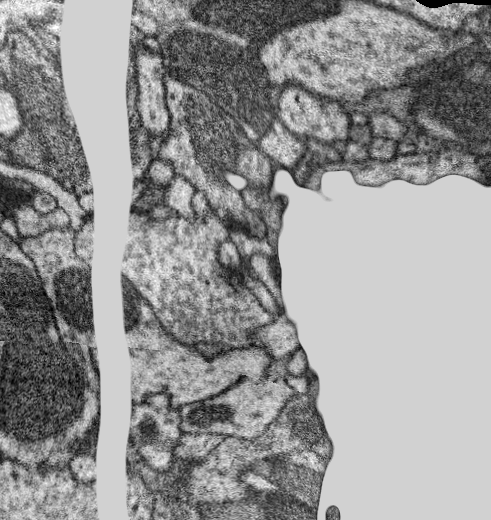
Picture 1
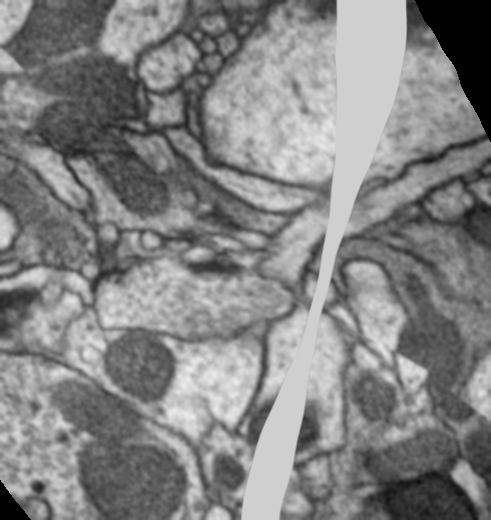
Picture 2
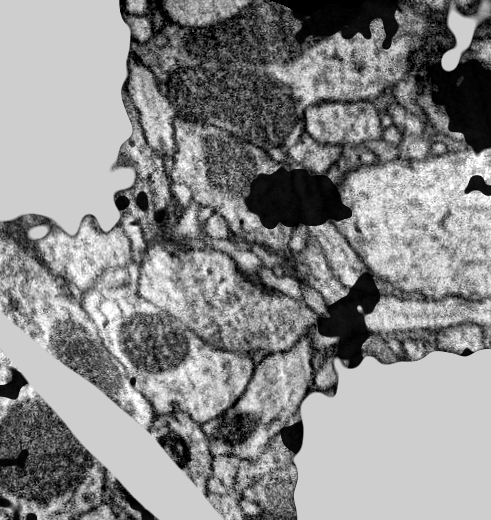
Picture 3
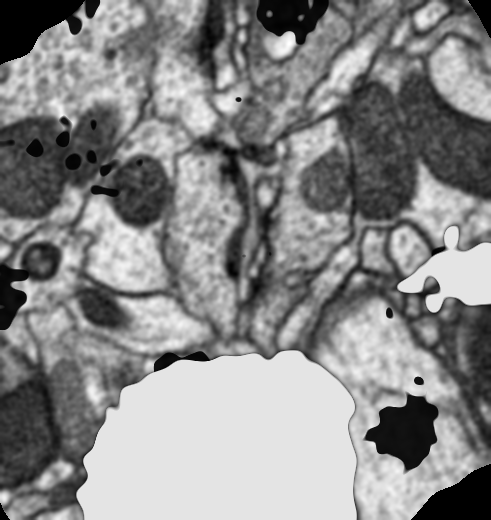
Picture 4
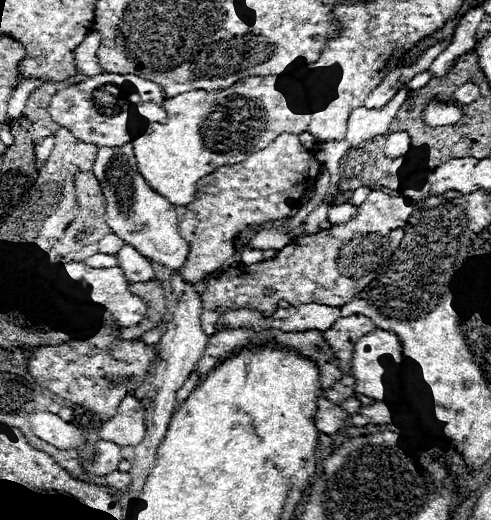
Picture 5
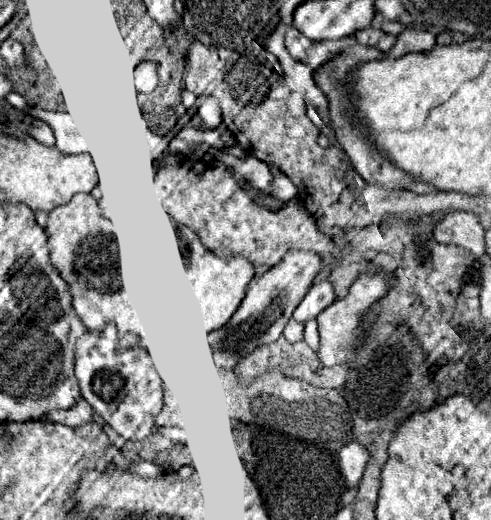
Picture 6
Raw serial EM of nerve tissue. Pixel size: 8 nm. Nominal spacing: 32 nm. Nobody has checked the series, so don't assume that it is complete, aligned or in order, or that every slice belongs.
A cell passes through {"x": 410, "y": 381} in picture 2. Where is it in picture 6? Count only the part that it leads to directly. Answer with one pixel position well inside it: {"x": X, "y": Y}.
{"x": 337, "y": 323}

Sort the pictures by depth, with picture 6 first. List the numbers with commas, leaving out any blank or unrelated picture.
6, 5, 4, 3, 2, 1

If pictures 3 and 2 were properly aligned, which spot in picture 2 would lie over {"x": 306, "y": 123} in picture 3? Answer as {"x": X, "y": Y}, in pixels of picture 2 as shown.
{"x": 143, "y": 83}

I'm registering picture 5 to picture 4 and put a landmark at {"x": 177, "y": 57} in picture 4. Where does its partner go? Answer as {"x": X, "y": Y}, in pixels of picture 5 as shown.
{"x": 365, "y": 50}

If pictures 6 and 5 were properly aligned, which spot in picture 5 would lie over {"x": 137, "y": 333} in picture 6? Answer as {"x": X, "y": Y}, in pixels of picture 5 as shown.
{"x": 152, "y": 139}

